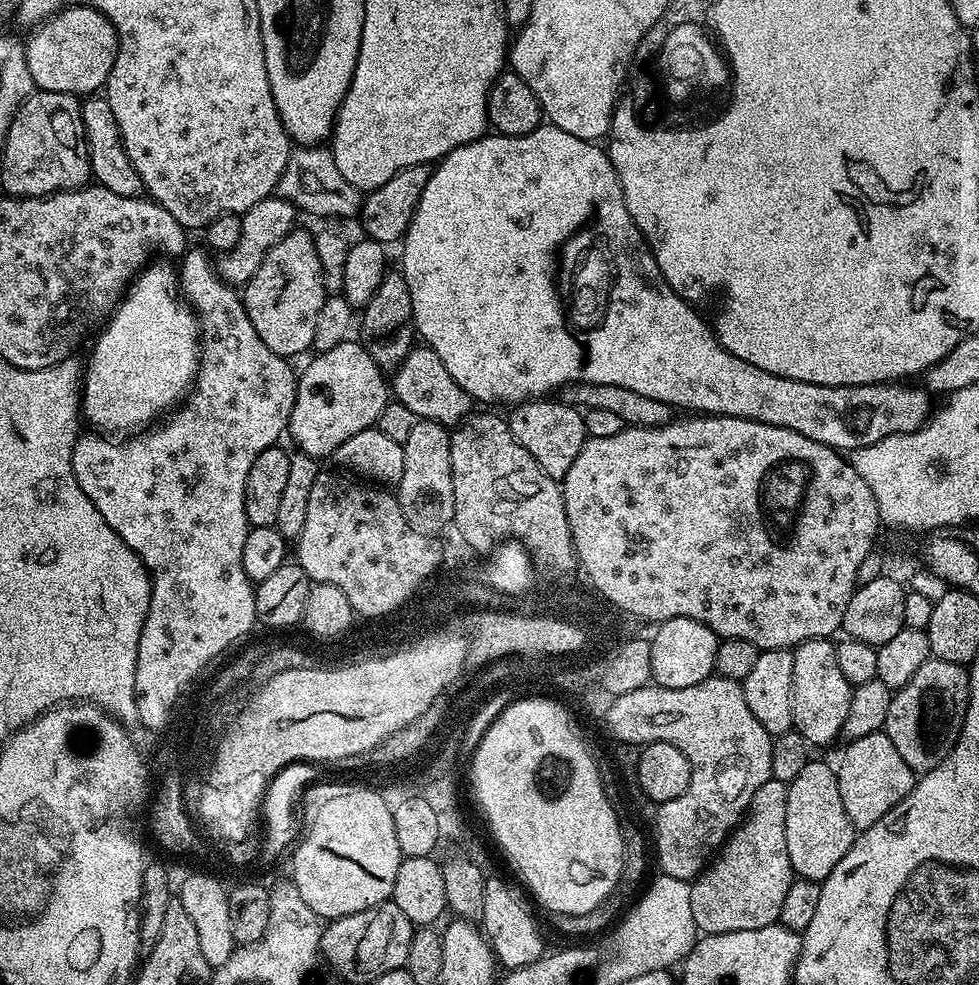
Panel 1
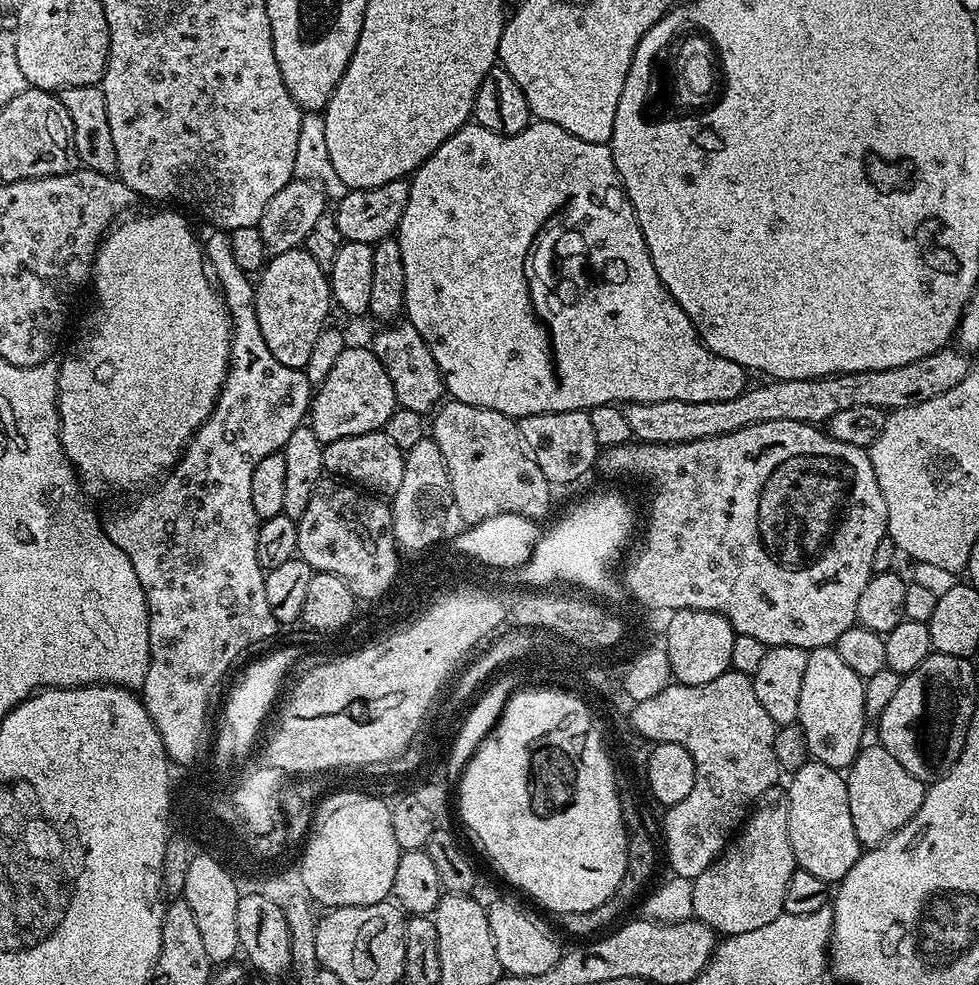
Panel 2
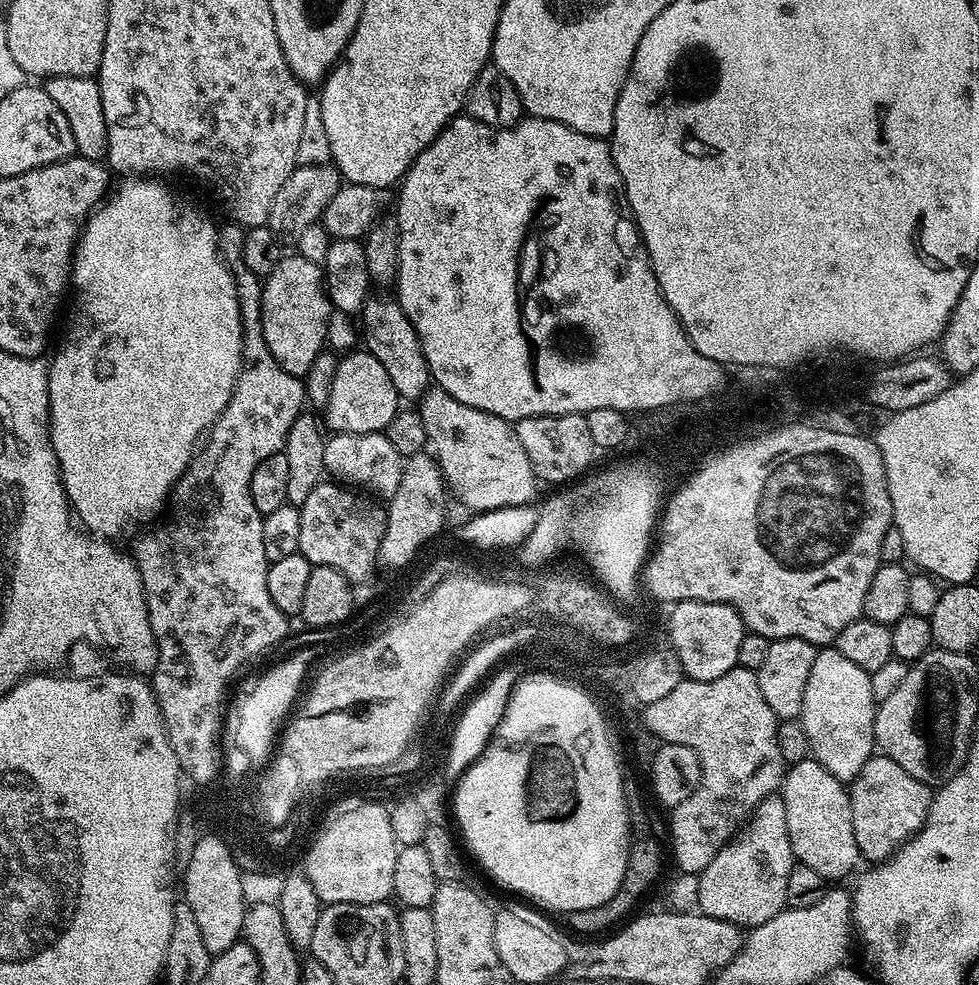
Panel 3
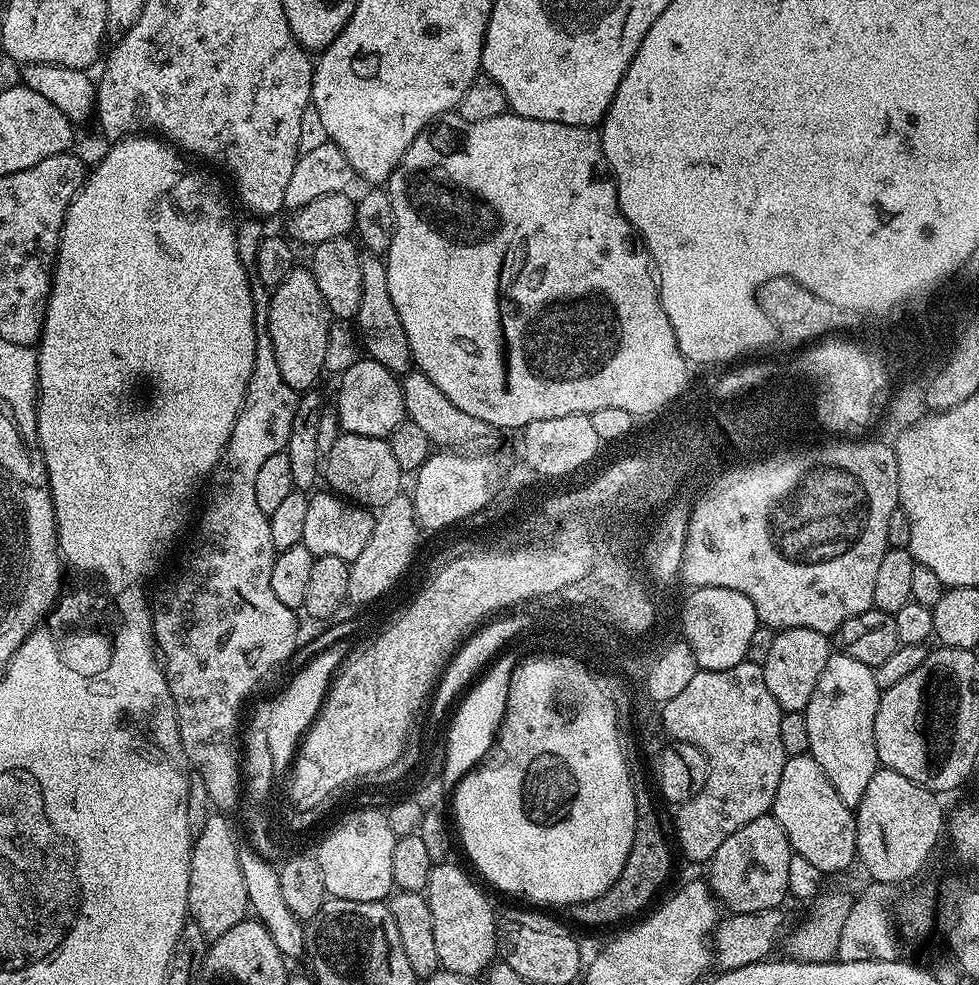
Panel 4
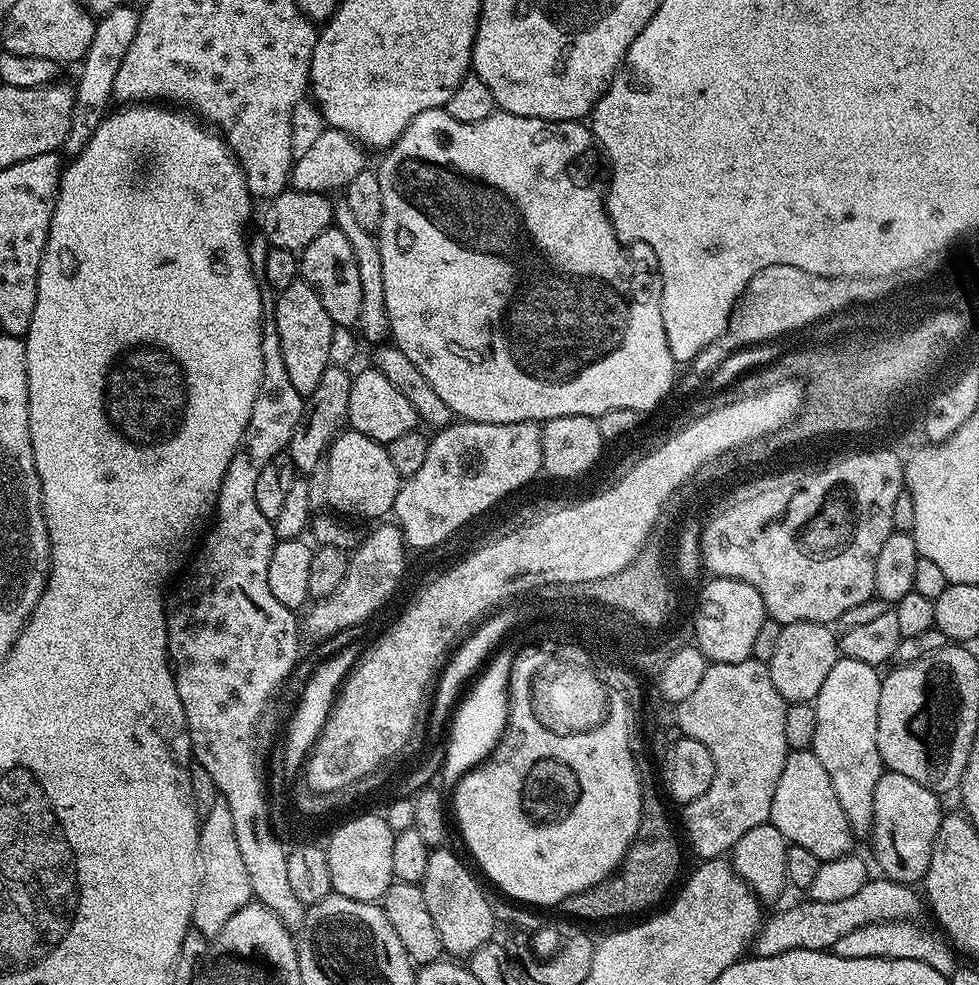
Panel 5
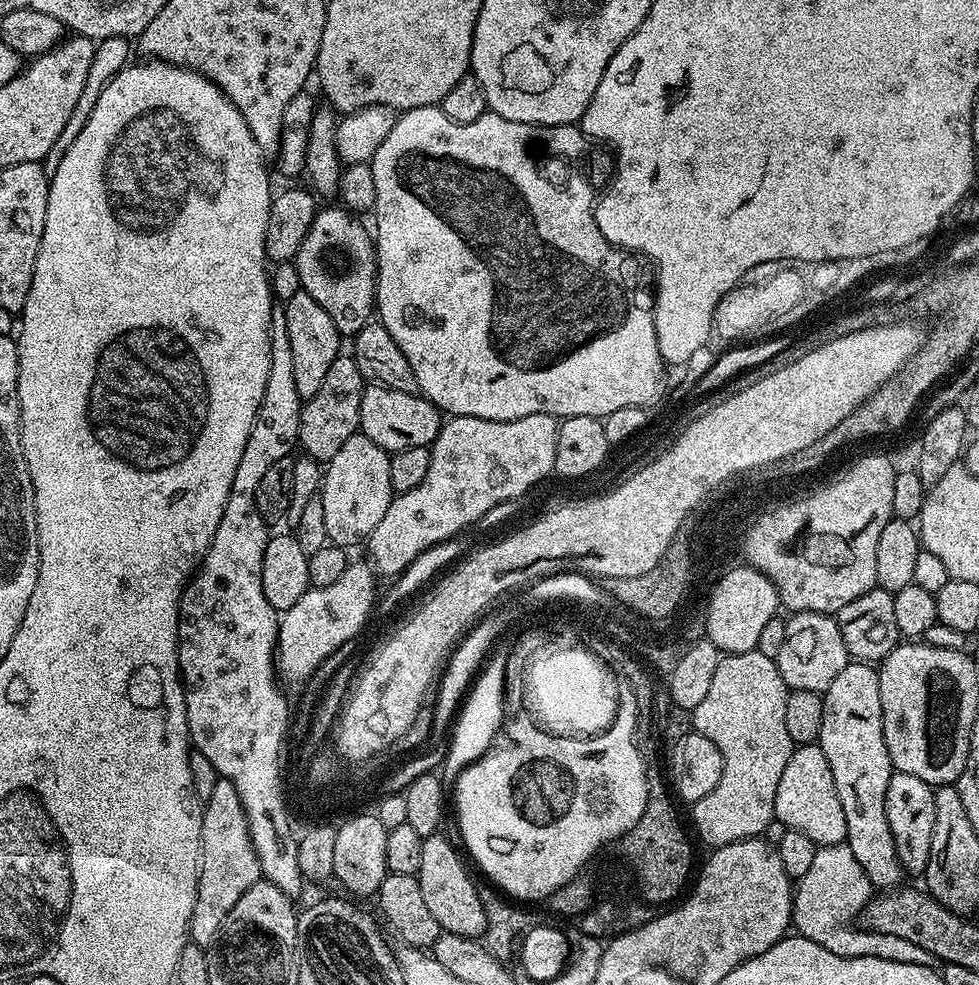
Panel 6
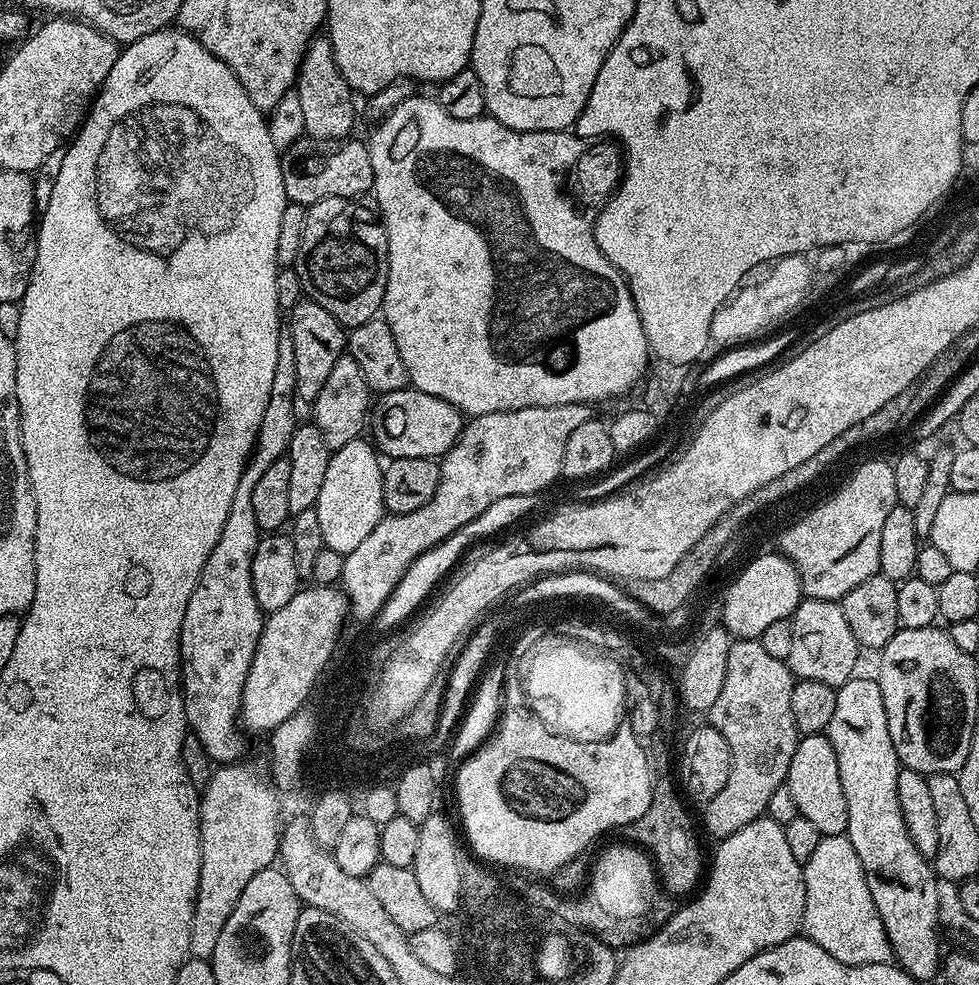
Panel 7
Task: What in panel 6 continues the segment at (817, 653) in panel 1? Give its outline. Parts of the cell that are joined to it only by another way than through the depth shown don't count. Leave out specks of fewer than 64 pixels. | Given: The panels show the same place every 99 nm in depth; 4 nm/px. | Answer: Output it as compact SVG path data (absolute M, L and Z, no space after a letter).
M850 662L822 695L824 709L818 743L826 762L830 762L830 774L834 774L834 786L838 786L838 802L842 802L842 814L846 814L848 849L858 858L858 866L866 870L873 889L895 889L906 873L886 820L886 786L890 786L894 769L884 741L879 671L868 662Z

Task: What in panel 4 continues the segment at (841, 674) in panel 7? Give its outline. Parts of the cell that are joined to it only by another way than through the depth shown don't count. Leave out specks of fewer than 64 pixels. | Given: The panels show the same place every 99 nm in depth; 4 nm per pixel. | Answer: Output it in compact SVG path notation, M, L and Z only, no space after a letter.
M785 628L776 632L770 654L762 667L766 686L770 694L774 694L774 702L778 702L781 712L804 711L804 707L810 702L810 694L814 694L814 686L818 686L818 678L822 678L822 670L826 670L826 662L833 652L829 637L818 630Z

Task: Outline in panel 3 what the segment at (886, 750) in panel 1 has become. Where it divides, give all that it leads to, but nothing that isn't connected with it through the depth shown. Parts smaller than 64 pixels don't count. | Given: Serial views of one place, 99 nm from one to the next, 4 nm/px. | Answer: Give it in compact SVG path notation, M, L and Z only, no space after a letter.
M874 754L850 782L850 810L854 818L854 842L868 862L887 862L898 849L919 832L928 817L934 792L916 780L898 762L883 754Z

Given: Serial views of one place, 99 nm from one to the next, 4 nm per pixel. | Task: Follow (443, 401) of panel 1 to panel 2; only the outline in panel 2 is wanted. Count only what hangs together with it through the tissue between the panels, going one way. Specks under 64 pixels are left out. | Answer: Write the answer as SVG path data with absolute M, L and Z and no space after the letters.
M396 322L381 328L384 329L370 341L370 347L382 362L390 378L390 386L394 386L397 405L421 414L431 413L445 399L446 389L434 362L434 354L430 354L430 346L426 346L422 334L418 334L418 330L414 330L410 323Z

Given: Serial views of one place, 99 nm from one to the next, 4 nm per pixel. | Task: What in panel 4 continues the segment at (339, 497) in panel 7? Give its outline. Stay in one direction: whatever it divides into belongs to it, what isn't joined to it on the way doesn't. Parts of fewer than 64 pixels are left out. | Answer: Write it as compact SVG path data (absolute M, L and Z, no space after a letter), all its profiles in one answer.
M341 433L334 447L324 458L323 477L329 489L355 503L368 508L384 507L386 502L401 493L400 484L404 473L390 451L387 439L383 437L350 435Z

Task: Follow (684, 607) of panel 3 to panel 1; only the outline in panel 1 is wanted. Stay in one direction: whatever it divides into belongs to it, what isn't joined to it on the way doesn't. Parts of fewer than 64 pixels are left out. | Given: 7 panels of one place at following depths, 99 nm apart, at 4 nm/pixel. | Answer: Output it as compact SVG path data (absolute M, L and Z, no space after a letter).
M670 618L663 621L652 641L650 650L651 683L657 688L681 688L698 686L698 682L708 679L716 671L718 646L721 637L710 626L694 618Z

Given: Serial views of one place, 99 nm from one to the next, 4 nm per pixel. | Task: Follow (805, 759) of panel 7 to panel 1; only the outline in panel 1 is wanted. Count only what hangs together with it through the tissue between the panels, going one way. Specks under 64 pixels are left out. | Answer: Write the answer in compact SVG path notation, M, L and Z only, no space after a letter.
M816 758L809 759L802 774L788 785L786 802L786 854L790 854L793 873L802 880L822 882L846 858L853 840L858 835L850 818L846 818L846 806L842 806L842 794L838 794L838 778L835 767L823 764Z

